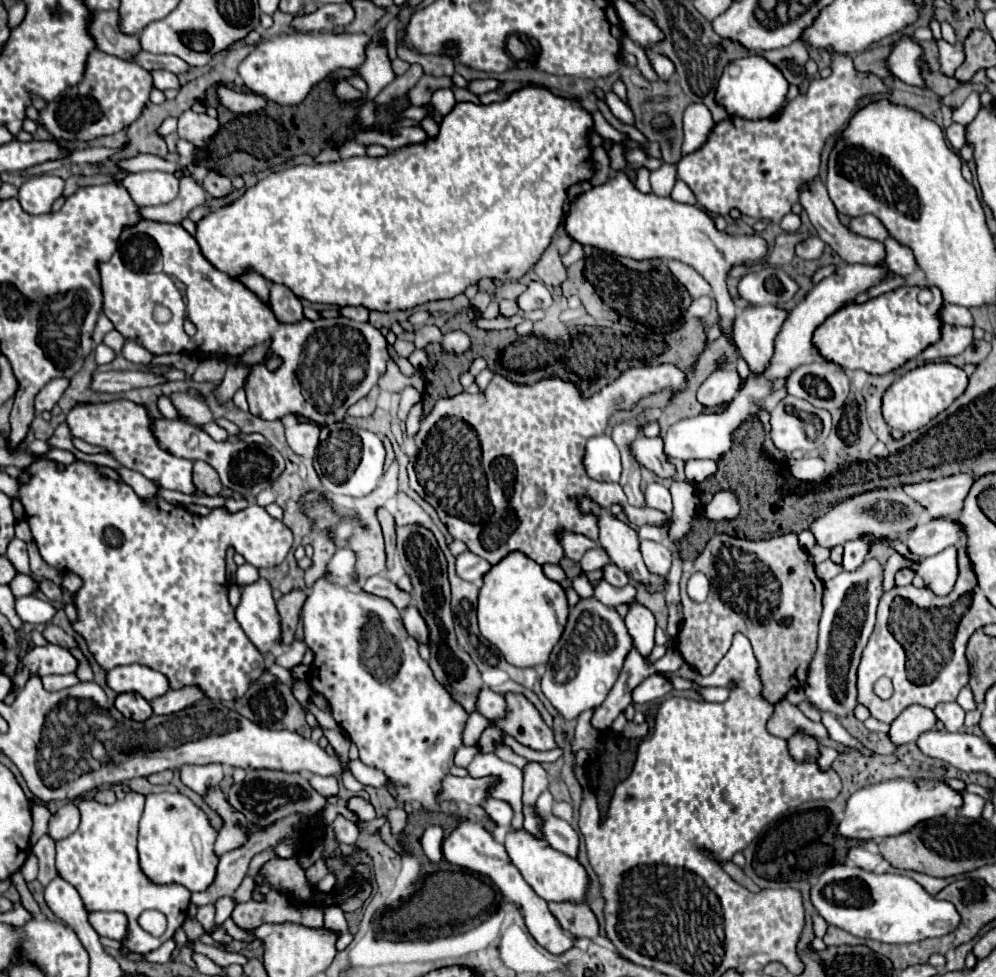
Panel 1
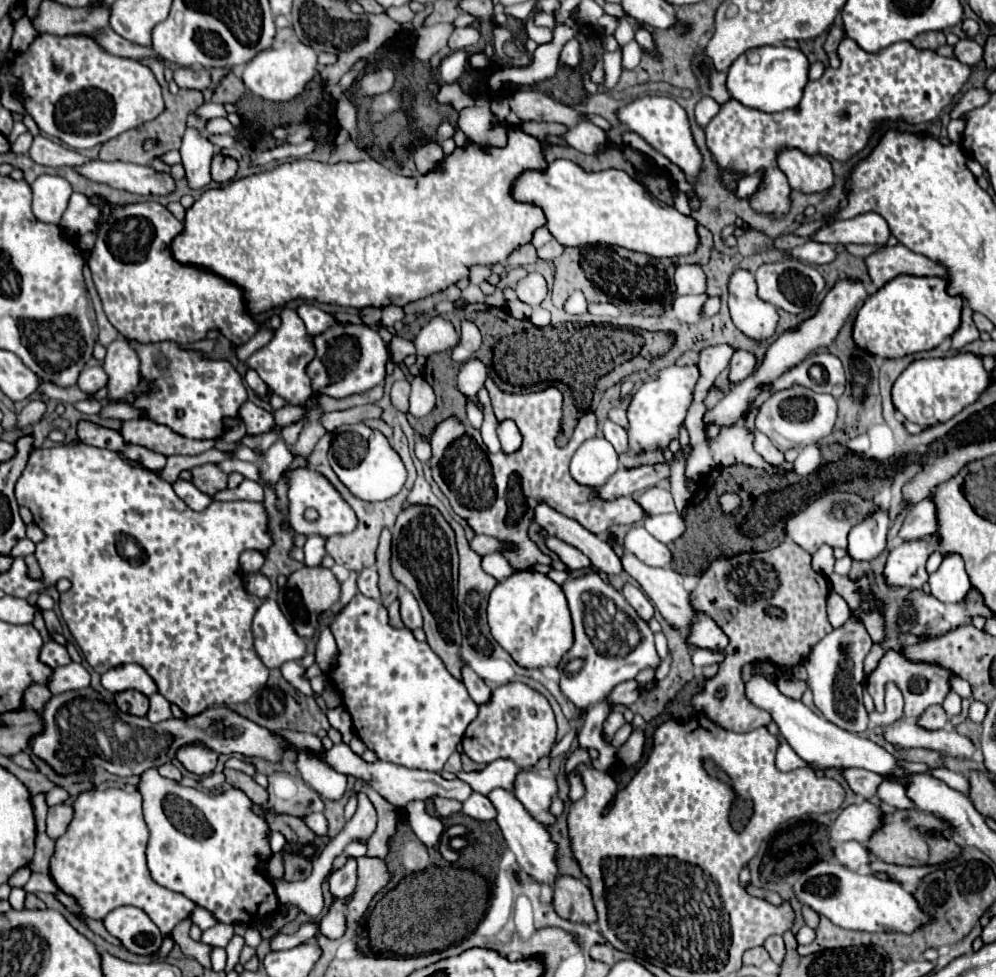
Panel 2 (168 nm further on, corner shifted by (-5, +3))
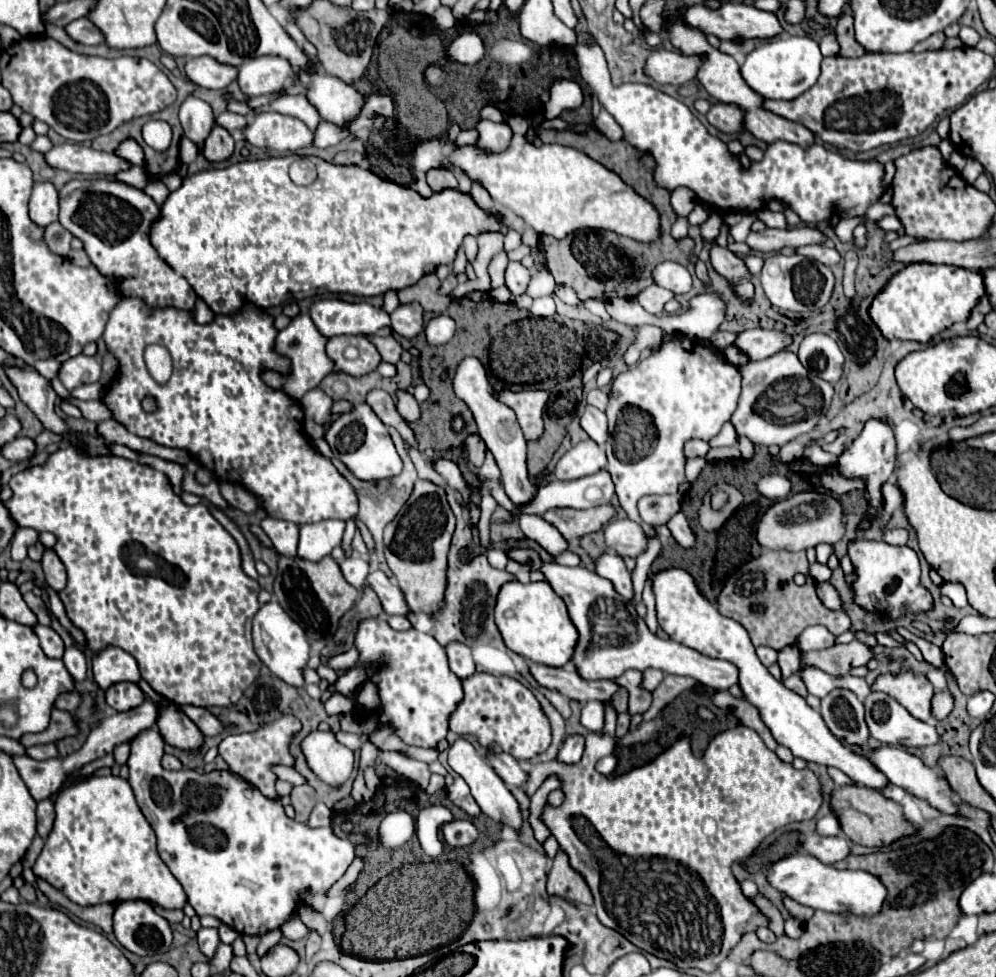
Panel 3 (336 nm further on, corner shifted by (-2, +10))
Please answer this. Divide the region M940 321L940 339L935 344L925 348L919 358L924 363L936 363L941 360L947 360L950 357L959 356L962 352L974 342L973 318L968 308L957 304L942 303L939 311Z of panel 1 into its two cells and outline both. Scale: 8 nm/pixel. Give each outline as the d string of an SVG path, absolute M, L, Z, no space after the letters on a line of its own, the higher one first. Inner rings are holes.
M942 303L939 317L942 324L965 327L973 327L974 325L969 309L957 304Z
M942 324L940 326L940 339L937 343L925 348L919 358L924 364L941 362L941 360L959 356L974 342L973 332L973 327Z

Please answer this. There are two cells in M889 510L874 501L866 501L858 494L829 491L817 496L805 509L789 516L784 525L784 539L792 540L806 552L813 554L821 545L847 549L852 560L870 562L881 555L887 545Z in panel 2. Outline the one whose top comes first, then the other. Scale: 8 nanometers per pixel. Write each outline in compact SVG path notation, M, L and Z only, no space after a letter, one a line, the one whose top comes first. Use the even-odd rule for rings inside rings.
M829 491L817 496L813 502L807 504L805 509L789 516L784 525L784 539L792 540L806 552L813 554L821 545L831 548L847 549L848 535L864 518L874 512L878 503L866 501L858 494L849 492Z
M878 504L876 510L855 525L848 535L847 552L855 561L870 562L881 555L887 545L889 510Z

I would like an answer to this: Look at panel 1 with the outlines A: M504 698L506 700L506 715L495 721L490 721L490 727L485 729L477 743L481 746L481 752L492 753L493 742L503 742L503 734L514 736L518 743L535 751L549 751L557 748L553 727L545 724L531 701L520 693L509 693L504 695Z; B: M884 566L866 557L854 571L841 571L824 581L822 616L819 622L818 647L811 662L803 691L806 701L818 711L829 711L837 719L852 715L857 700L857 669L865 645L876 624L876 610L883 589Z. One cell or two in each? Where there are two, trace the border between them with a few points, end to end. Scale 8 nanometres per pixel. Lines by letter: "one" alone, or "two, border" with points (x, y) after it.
A: one
B: one

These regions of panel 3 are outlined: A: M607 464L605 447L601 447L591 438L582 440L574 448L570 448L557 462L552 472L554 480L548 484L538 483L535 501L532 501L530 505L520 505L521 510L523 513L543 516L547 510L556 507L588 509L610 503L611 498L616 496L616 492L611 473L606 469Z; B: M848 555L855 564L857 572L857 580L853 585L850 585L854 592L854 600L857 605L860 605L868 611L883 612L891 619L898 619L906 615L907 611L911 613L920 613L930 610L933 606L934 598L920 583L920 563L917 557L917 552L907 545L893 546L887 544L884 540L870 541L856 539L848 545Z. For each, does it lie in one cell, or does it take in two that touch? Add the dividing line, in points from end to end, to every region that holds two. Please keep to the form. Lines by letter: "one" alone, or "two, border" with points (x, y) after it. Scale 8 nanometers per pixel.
A: two, border (605, 469), (598, 469), (589, 475), (583, 475), (575, 479), (554, 479)
B: one

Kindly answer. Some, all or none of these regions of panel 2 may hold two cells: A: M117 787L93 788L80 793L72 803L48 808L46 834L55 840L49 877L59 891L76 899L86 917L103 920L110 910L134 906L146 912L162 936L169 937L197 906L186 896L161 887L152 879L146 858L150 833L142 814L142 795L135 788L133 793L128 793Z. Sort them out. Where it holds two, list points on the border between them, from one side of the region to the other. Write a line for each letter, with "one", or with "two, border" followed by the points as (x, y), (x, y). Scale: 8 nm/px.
A: two, border (71, 803), (73, 815), (64, 832), (55, 840)

